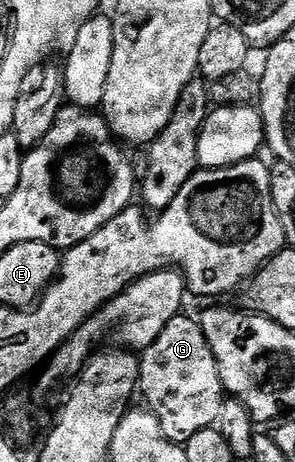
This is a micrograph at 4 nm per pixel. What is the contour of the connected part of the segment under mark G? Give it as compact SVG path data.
M181 313L161 329L161 337L153 341L153 345L142 348L139 360L139 390L138 394L143 395L146 410L152 411L161 425L161 433L169 437L169 441L174 443L187 444L189 437L194 437L196 433L201 433L201 429L214 427L217 416L221 414L221 405L225 398L223 382L217 361L213 357L213 349L205 337L202 326L195 323Z

